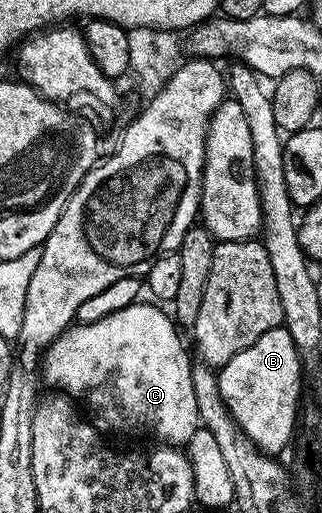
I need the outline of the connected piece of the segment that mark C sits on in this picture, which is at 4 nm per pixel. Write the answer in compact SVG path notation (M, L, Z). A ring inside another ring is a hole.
M135 303L124 307L120 311L112 311L112 315L104 315L104 319L96 319L96 323L88 323L83 325L75 323L61 333L50 346L46 348L40 362L40 377L43 382L50 384L49 388L54 391L61 391L67 397L75 402L86 404L85 412L88 414L88 420L95 429L99 431L107 431L111 429L114 433L151 433L155 437L155 442L163 445L173 445L175 447L186 447L189 440L192 439L193 433L199 429L200 422L198 419L198 408L196 407L196 387L194 386L194 365L190 357L186 354L186 349L182 346L182 339L178 335L179 326L172 320L171 314L166 313L165 308L159 307L157 304L142 305L143 303Z

